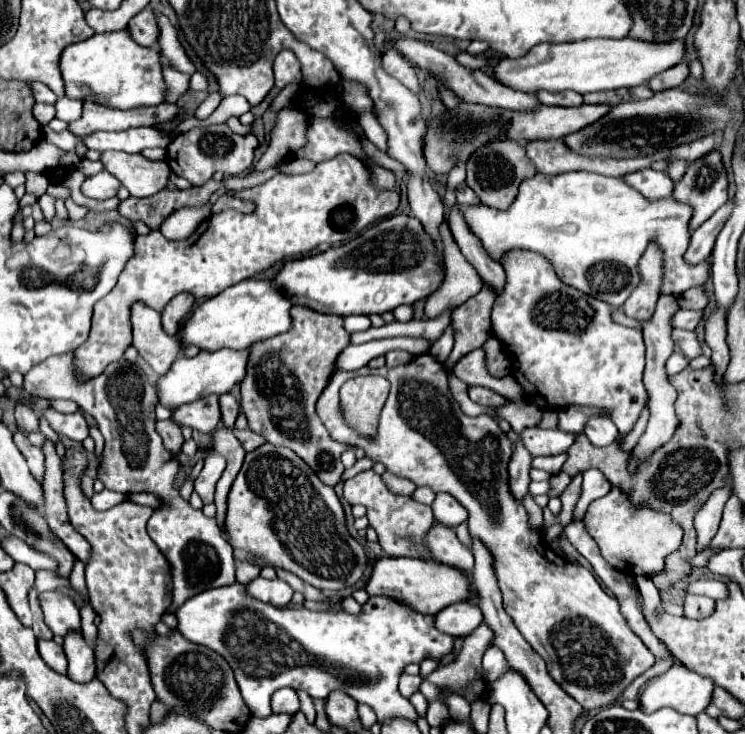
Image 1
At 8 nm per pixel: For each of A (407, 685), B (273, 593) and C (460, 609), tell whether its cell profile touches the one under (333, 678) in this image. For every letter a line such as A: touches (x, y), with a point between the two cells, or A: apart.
A: touches (399, 690)
B: touches (264, 601)
C: touches (441, 630)

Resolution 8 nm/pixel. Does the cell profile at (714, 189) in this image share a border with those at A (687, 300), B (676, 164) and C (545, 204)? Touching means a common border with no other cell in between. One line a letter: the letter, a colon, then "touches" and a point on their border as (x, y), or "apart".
A: apart
B: touches (684, 173)
C: touches (689, 205)

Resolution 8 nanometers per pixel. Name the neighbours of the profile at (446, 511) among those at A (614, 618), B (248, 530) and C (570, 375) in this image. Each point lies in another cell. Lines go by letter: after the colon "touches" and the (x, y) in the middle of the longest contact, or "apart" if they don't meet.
A: touches (456, 500)
B: apart
C: apart

